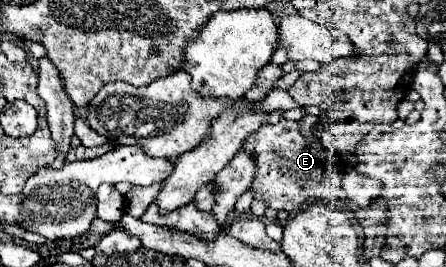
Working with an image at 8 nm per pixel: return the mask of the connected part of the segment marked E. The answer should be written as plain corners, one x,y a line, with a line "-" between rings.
292,122
292,126
266,126
266,142
244,142
244,150
256,158
256,176
252,182
254,196
264,198
268,206
298,212
306,208
306,204
318,200
340,198
346,202
340,188
344,168
338,156
330,156
330,150
324,148
316,134
304,138
298,122

